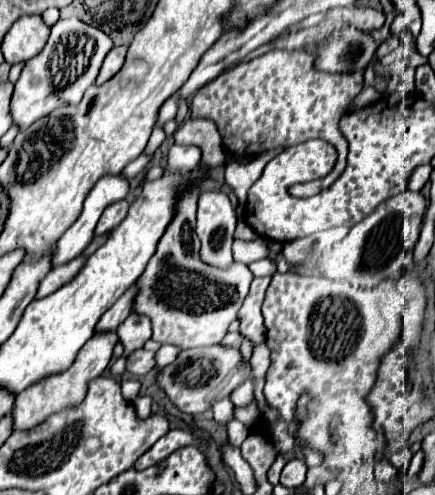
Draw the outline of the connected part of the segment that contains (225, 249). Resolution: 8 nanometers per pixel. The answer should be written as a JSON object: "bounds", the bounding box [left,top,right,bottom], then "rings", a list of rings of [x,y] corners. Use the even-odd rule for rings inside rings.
{"bounds":[196,192,236,268],"rings":[[[202,192],[198,200],[196,234],[202,242],[202,262],[226,268],[234,262],[232,242],[236,228],[236,210],[224,192]]]}

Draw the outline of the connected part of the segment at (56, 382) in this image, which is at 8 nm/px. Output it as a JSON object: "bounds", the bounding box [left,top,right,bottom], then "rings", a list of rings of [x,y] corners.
{"bounds":[12,334,118,430],"rings":[[[94,334],[82,346],[74,364],[68,370],[54,374],[54,376],[46,378],[44,382],[38,382],[36,386],[30,386],[22,394],[18,394],[18,398],[14,400],[14,408],[12,408],[12,422],[14,422],[12,430],[32,430],[40,422],[44,422],[50,414],[78,406],[86,396],[88,382],[98,378],[106,370],[110,358],[112,358],[112,348],[116,342],[118,342],[116,334]]]}

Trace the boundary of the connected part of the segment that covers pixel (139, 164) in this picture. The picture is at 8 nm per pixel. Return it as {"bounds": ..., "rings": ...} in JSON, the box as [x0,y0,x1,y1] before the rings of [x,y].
{"bounds":[122,153,150,180],"rings":[[[142,153],[136,160],[130,162],[122,171],[122,176],[127,180],[133,179],[137,174],[142,172],[150,161],[150,157]]]}

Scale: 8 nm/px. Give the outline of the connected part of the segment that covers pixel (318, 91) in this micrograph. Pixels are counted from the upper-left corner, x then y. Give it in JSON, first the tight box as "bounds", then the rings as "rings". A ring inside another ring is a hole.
{"bounds":[190,50,362,198],"rings":[[[270,50],[260,58],[240,62],[222,72],[210,84],[202,86],[190,104],[190,118],[214,120],[226,150],[238,158],[252,158],[312,138],[330,142],[338,152],[332,172],[314,182],[294,184],[290,192],[298,198],[322,192],[344,172],[348,142],[338,130],[338,122],[346,114],[348,104],[362,92],[362,72],[326,74],[304,66],[302,52]]]}

